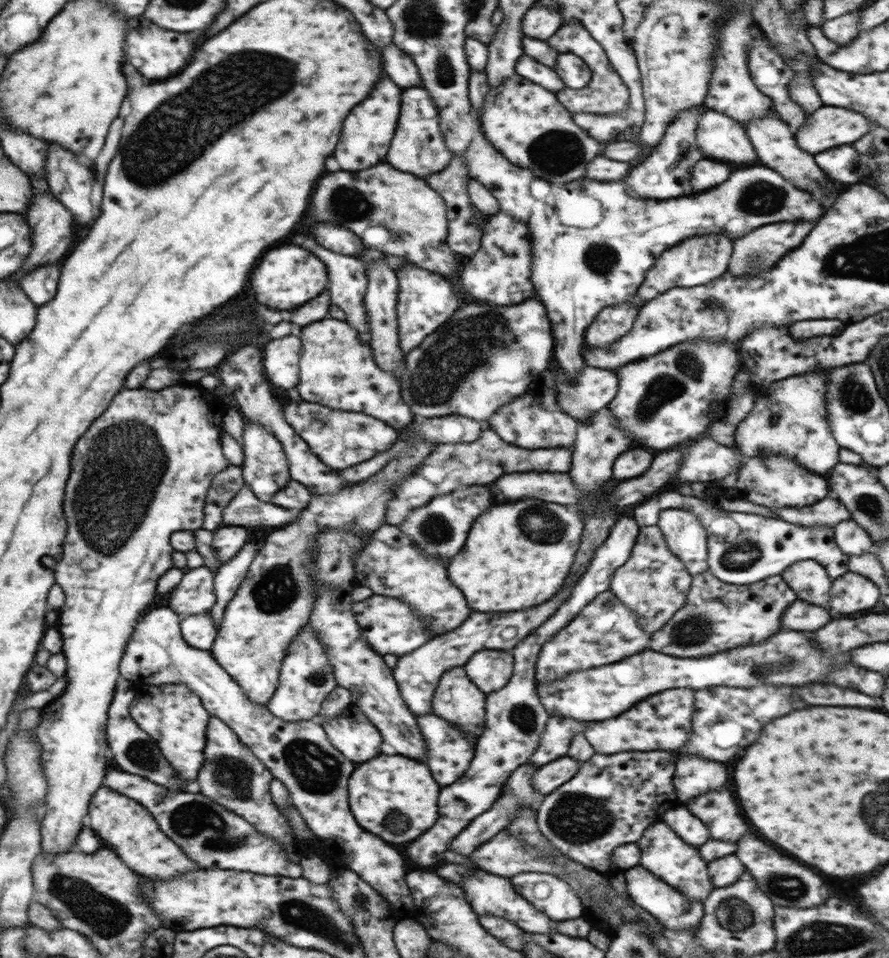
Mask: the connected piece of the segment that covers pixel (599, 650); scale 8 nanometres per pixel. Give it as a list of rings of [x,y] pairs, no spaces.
[[[612,591],[598,594],[563,628],[542,646],[536,662],[534,680],[537,684],[550,684],[578,670],[590,670],[620,662],[649,648],[650,633],[638,625],[638,617],[628,609]]]

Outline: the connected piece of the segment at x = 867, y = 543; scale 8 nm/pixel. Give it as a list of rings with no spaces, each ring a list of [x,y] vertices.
[[[851,518],[834,526],[834,537],[836,544],[845,555],[860,555],[872,551],[871,536]]]

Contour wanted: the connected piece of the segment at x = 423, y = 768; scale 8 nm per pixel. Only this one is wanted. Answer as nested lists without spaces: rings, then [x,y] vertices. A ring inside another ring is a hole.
[[[376,756],[360,764],[350,776],[350,810],[360,826],[386,842],[402,844],[418,838],[438,820],[438,794],[440,786],[432,778],[426,764],[402,756]],[[388,820],[392,824],[388,824]],[[398,820],[398,830],[392,832]]]

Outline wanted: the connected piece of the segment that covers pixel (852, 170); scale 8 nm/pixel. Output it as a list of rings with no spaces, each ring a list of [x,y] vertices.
[[[854,145],[834,147],[814,156],[816,164],[838,185],[858,183],[860,176],[860,155]]]

